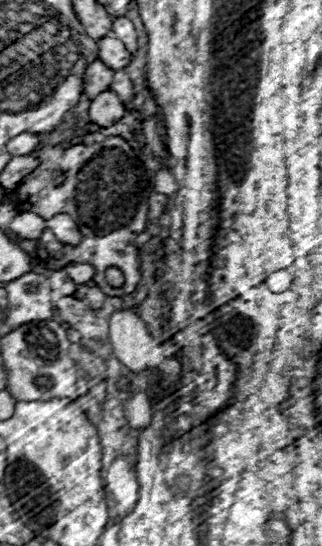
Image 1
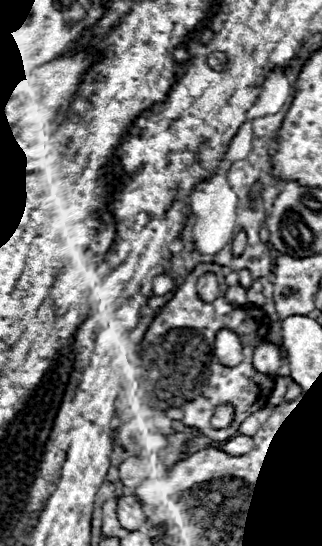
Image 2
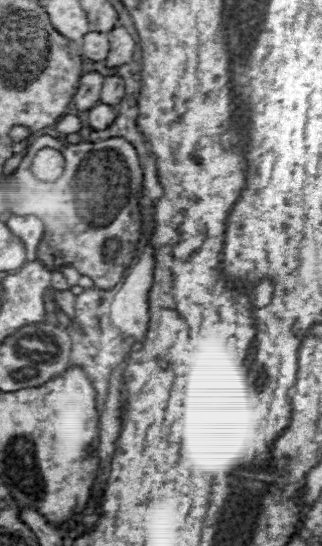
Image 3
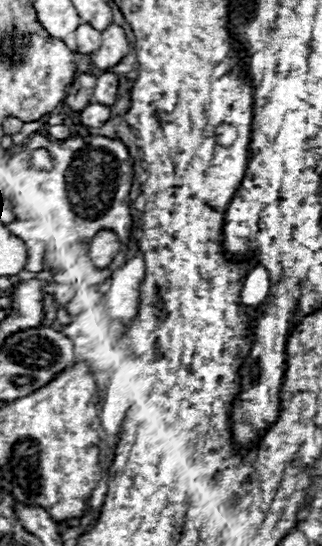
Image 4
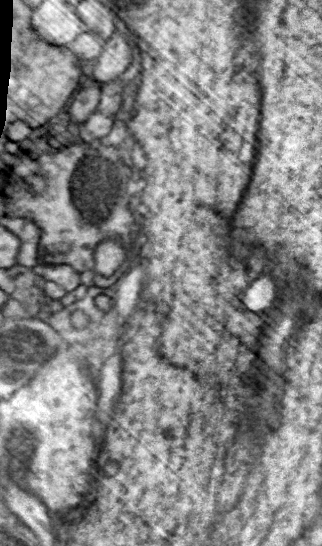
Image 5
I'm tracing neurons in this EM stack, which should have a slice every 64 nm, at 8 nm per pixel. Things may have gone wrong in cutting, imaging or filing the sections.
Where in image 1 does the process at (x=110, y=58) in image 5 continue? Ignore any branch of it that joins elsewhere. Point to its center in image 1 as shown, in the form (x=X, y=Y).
(x=123, y=29)

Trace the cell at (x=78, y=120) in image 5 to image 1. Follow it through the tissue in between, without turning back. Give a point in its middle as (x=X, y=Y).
(x=98, y=77)

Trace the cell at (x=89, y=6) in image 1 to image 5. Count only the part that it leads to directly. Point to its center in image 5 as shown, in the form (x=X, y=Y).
(x=55, y=22)

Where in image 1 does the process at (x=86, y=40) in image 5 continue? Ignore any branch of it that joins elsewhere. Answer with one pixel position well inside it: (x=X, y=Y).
(x=113, y=52)

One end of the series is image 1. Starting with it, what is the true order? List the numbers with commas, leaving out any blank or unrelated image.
1, 2, 3, 4, 5

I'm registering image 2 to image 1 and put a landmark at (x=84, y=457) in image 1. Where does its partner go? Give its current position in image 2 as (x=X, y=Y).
(x=299, y=119)

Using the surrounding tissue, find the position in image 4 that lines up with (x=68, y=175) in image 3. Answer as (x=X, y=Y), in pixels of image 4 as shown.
(x=63, y=169)

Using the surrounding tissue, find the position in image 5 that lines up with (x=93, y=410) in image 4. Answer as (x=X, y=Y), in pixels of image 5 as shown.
(x=88, y=404)

